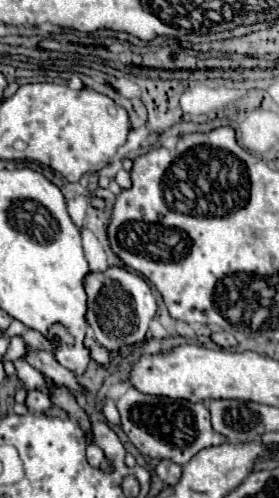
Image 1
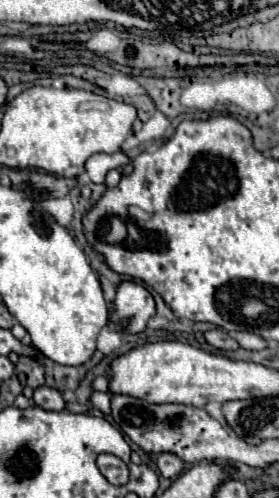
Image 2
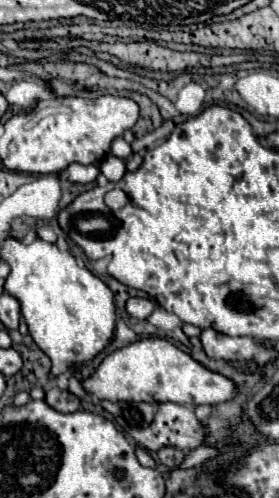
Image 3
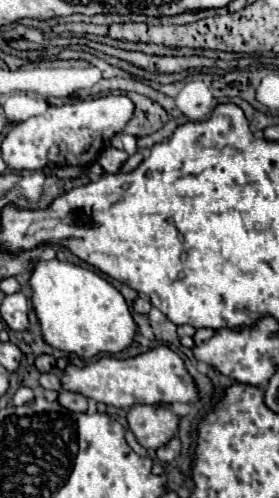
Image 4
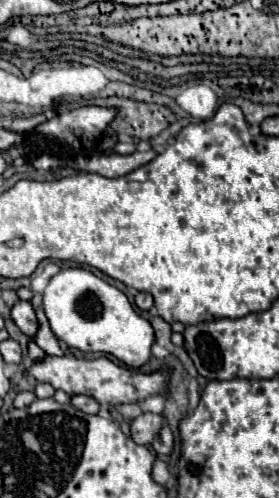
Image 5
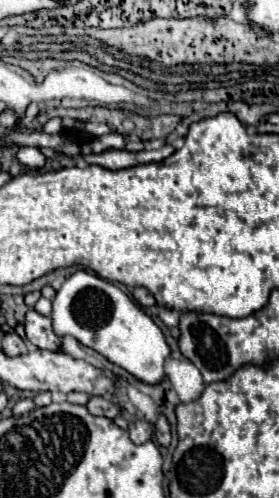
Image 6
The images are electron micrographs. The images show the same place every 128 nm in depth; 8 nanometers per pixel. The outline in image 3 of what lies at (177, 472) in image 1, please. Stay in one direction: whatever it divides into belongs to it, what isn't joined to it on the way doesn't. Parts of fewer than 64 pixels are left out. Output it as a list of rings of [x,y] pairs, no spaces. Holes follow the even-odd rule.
[[[168,446],[168,448],[158,450],[158,460],[160,460],[164,466],[168,466],[168,468],[176,468],[176,466],[182,464],[182,460],[184,460],[184,452]]]

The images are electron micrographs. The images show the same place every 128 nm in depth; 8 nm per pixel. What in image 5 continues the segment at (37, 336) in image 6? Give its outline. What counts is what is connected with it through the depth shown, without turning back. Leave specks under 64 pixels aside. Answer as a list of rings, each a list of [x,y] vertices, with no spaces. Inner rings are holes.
[[[18,300],[14,306],[12,306],[12,312],[10,312],[12,320],[16,322],[16,326],[30,338],[36,336],[36,330],[38,330],[38,322],[36,322],[36,314],[30,306],[30,302],[24,302],[24,300]]]

